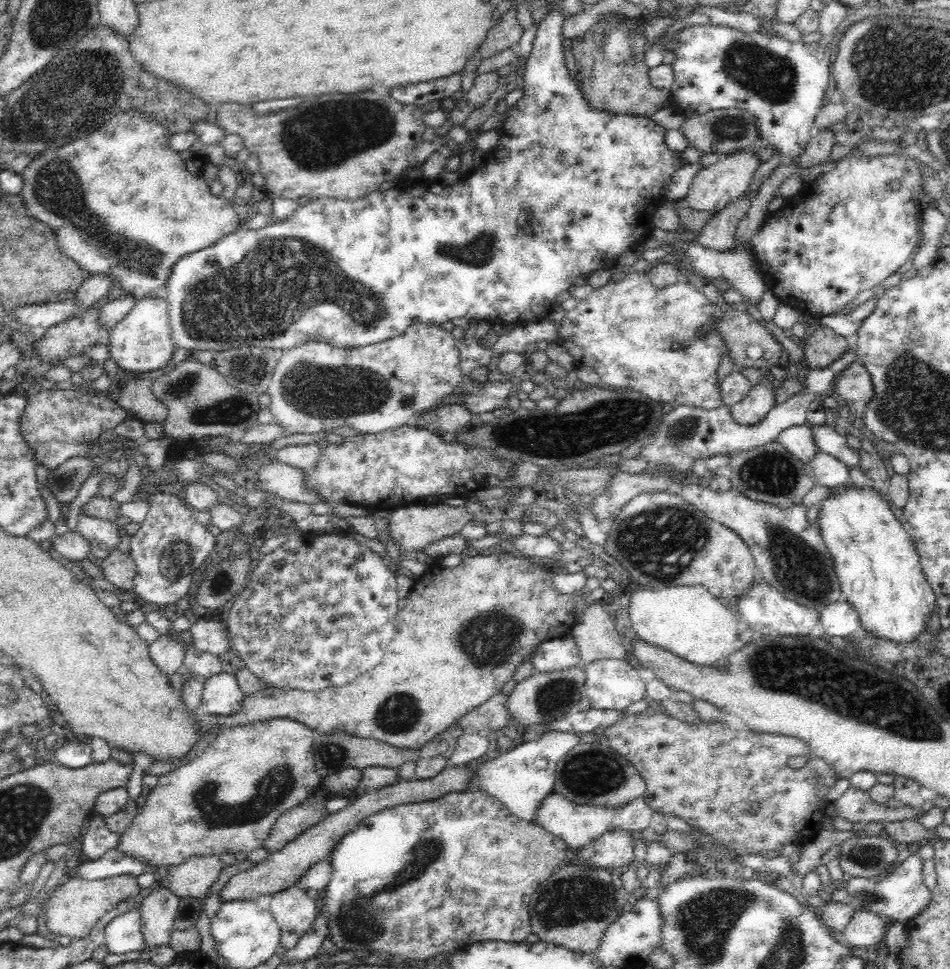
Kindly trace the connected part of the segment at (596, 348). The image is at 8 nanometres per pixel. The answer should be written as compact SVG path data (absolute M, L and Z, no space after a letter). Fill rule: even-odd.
M631 271L627 273L621 281L614 282L610 280L606 285L594 289L586 299L579 299L576 307L566 311L564 318L561 320L561 326L556 342L560 345L564 345L567 354L574 357L576 368L580 368L581 366L593 368L599 374L604 387L614 386L618 390L624 390L624 388L633 389L636 392L640 392L640 394L644 394L644 396L650 396L650 399L656 400L656 402L669 402L673 406L685 404L686 406L703 408L706 410L712 410L713 408L722 406L723 402L716 369L718 368L721 356L729 355L729 350L727 349L727 346L725 346L725 342L721 340L718 333L715 331L715 326L721 317L724 304L713 300L708 295L707 291L705 291L703 284L698 283L694 278L683 276L678 282L670 284L670 286L666 286L666 288L660 290L659 288L652 286L645 276L646 271L642 273L634 273ZM712 320L714 321L714 324L710 327L704 338L696 336L698 329Z

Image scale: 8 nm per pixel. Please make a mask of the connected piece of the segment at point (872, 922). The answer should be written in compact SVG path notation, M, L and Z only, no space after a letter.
M858 909L843 930L848 945L859 950L878 944L884 938L887 927L883 917L874 912Z

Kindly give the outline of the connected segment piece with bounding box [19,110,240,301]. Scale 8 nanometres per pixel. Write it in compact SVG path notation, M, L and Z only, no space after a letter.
M130 110L130 112L120 112L116 116L112 116L110 120L106 120L102 124L102 130L106 132L94 132L94 134L86 134L82 138L70 140L60 148L48 148L42 154L36 155L34 160L24 168L21 173L24 186L19 192L22 197L26 210L37 218L42 224L46 224L48 228L52 228L52 233L56 234L56 245L60 249L60 253L72 259L80 268L88 271L89 274L105 274L111 278L111 283L116 288L126 290L127 294L132 295L137 301L144 297L155 296L155 293L162 286L166 286L172 266L187 255L204 250L216 244L218 240L226 237L229 233L235 232L240 225L238 215L232 207L233 202L228 199L216 197L210 193L209 184L203 178L202 174L193 175L188 172L185 163L180 158L180 154L170 149L168 145L171 133L168 128L163 125L152 114L139 112L138 110Z

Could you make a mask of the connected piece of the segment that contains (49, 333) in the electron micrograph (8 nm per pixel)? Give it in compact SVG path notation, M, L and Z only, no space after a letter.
M98 305L88 308L76 317L66 319L65 321L50 326L42 338L34 342L34 349L38 362L46 360L52 362L52 360L59 360L60 358L68 358L69 356L76 356L83 354L84 351L95 344L109 344L109 329L104 328L98 324Z

